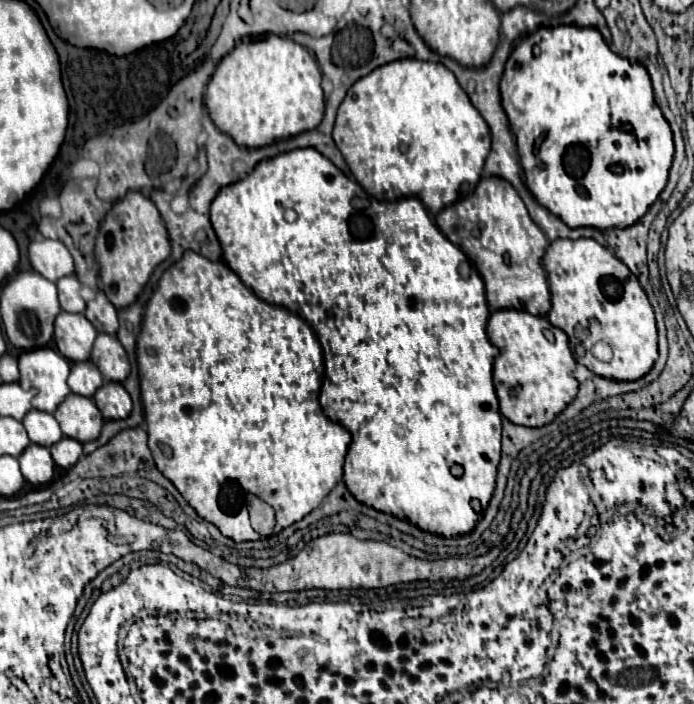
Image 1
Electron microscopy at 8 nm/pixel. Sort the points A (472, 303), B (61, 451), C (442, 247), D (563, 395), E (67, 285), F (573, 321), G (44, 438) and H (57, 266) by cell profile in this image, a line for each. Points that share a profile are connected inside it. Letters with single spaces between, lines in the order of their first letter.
A C
B
D
E
F
G
H

